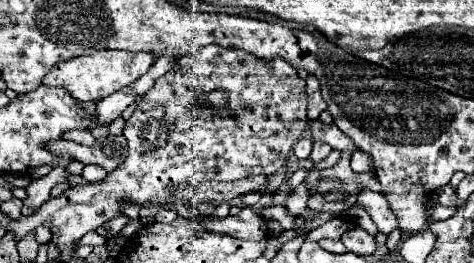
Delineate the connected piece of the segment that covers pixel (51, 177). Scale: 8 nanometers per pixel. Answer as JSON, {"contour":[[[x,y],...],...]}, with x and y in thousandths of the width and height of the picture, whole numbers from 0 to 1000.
{"contour":[[[118,635],[110,643],[97,673],[84,673],[84,681],[68,681],[63,703],[55,711],[55,734],[59,749],[51,757],[51,787],[46,787],[46,817],[68,817],[89,772],[97,772],[97,757],[105,749],[105,719],[131,688],[143,681],[148,650],[143,643],[131,643],[131,635]]]}

